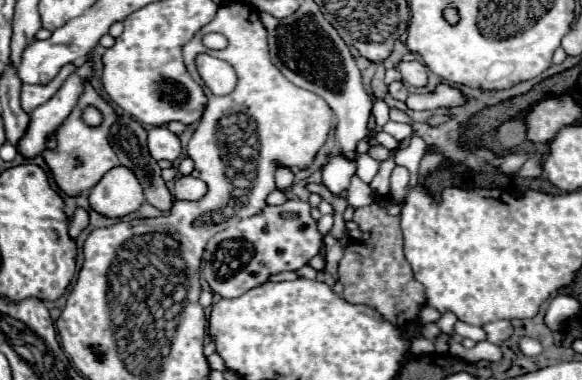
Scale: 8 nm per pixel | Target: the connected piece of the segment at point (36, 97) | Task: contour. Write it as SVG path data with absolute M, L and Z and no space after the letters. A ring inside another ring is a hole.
M67 64L67 66L63 66L61 72L59 72L49 84L45 84L45 86L41 86L41 84L37 84L37 86L23 84L23 92L21 92L21 108L23 108L27 114L31 114L37 106L41 106L41 104L45 104L47 100L51 100L53 94L61 88L61 84L63 84L75 70L77 70L75 64Z

